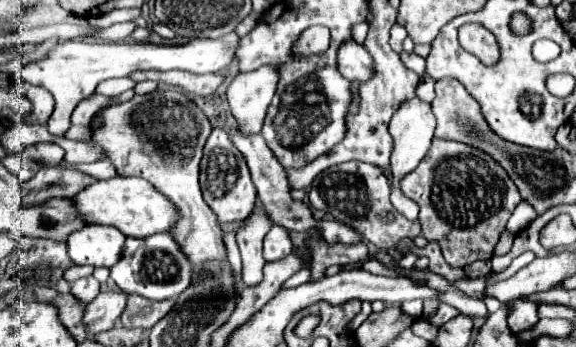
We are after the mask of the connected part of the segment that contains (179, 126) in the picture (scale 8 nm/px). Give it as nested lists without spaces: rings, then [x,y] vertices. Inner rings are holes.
[[[156,90],[144,96],[136,94],[128,102],[106,108],[102,116],[104,124],[98,130],[94,128],[92,140],[96,140],[104,148],[118,174],[148,180],[158,192],[162,192],[166,198],[170,198],[170,202],[178,206],[178,214],[182,214],[182,218],[178,218],[178,226],[174,226],[170,234],[174,236],[174,240],[178,240],[182,252],[194,266],[192,284],[198,282],[198,270],[202,268],[202,262],[210,262],[210,258],[218,258],[220,262],[226,260],[222,228],[210,206],[204,202],[198,186],[202,148],[212,132],[210,120],[180,90]]]

